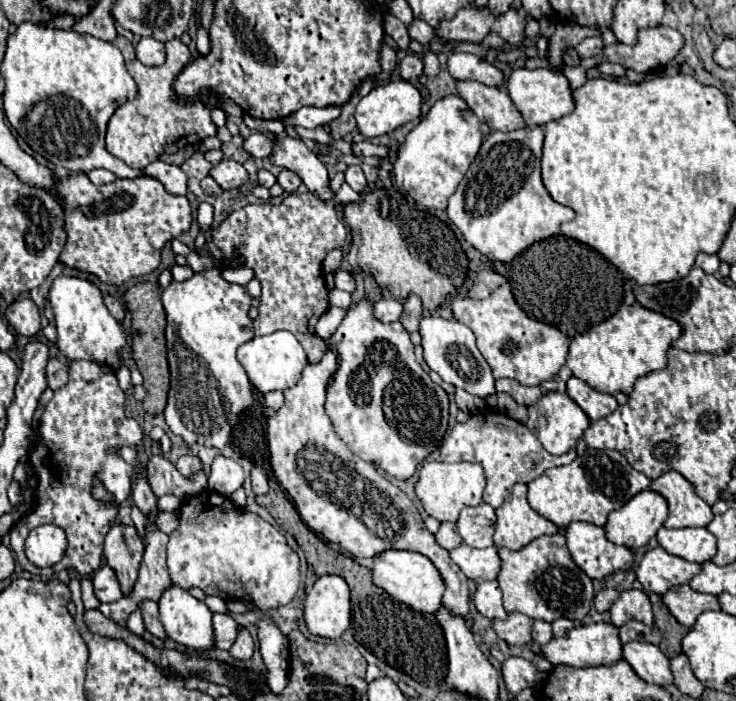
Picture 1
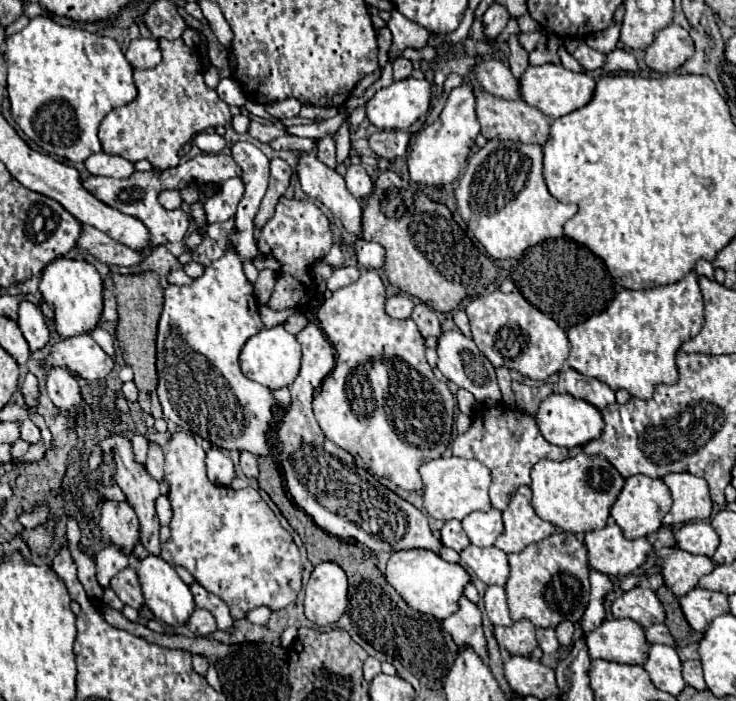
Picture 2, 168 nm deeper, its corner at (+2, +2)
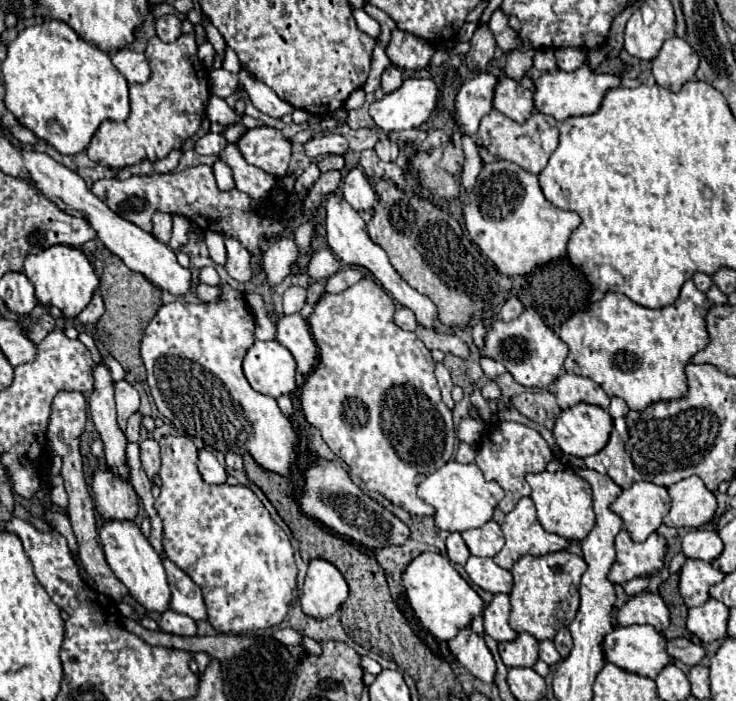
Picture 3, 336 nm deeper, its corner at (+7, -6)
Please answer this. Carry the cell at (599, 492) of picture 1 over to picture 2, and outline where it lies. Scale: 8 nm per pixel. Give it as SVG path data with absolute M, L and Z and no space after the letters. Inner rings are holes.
M584 452L562 462L540 460L538 464L534 464L530 478L530 488L534 494L532 508L536 510L536 514L542 520L572 534L604 528L610 516L610 508L624 484L624 478L608 460L598 456L586 456Z

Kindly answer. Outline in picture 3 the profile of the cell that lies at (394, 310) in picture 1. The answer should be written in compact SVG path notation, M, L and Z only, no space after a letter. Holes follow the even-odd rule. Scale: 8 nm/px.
M397 308L397 310L395 310L395 316L393 316L393 322L395 322L401 330L415 330L415 326L417 326L415 314L413 314L409 308Z

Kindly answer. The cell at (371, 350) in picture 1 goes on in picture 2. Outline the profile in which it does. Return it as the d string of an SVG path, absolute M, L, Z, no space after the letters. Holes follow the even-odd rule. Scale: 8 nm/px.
M376 270L362 272L360 280L334 292L318 310L318 324L336 350L334 370L324 378L320 392L314 396L312 408L322 432L348 450L357 466L368 468L379 477L394 482L404 490L424 490L418 468L434 458L440 458L450 442L454 422L454 396L440 382L426 362L426 344L414 320L390 318L384 310L388 292Z

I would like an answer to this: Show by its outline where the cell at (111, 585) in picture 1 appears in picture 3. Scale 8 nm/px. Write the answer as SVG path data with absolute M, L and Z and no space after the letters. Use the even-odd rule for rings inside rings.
M105 522L99 530L99 542L103 546L109 568L123 582L129 590L129 594L143 608L147 608L151 612L157 612L157 614L167 612L169 602L171 602L169 580L167 580L159 554L153 550L153 546L141 534L139 526L135 522Z

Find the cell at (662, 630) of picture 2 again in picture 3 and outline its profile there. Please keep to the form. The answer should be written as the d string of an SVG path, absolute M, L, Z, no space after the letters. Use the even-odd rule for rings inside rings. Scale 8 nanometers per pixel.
M677 638L673 642L667 642L667 652L673 660L679 660L689 666L699 664L701 658L705 656L705 650L701 644L693 644L691 640L685 640L685 638Z

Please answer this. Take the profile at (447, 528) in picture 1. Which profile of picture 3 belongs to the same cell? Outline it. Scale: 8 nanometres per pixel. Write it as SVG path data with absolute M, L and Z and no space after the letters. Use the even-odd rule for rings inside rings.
M451 532L449 538L445 540L445 546L447 546L447 556L449 556L449 560L453 564L465 564L467 558L471 556L469 548L465 546L465 542L463 542L459 532Z

